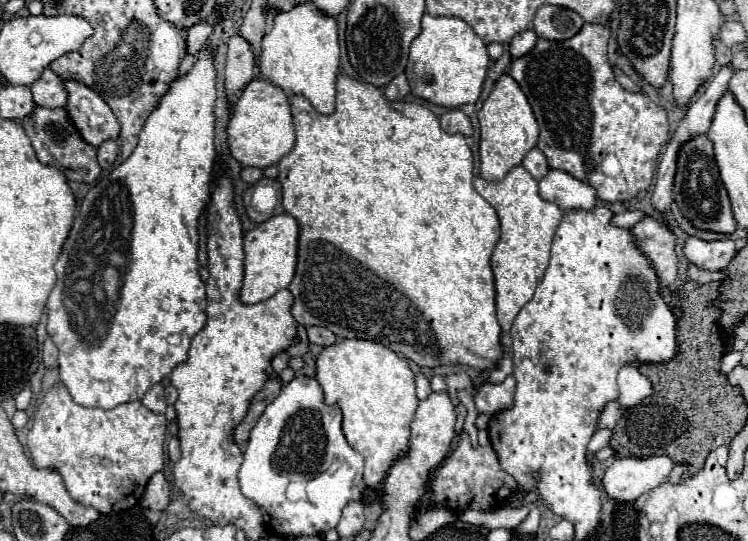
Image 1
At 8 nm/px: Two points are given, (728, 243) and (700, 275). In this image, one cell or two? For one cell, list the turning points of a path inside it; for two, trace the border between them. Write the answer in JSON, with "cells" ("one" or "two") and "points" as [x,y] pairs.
{"cells":"two","points":[[693,265],[699,266],[700,268],[707,268],[708,270],[725,271]]}

